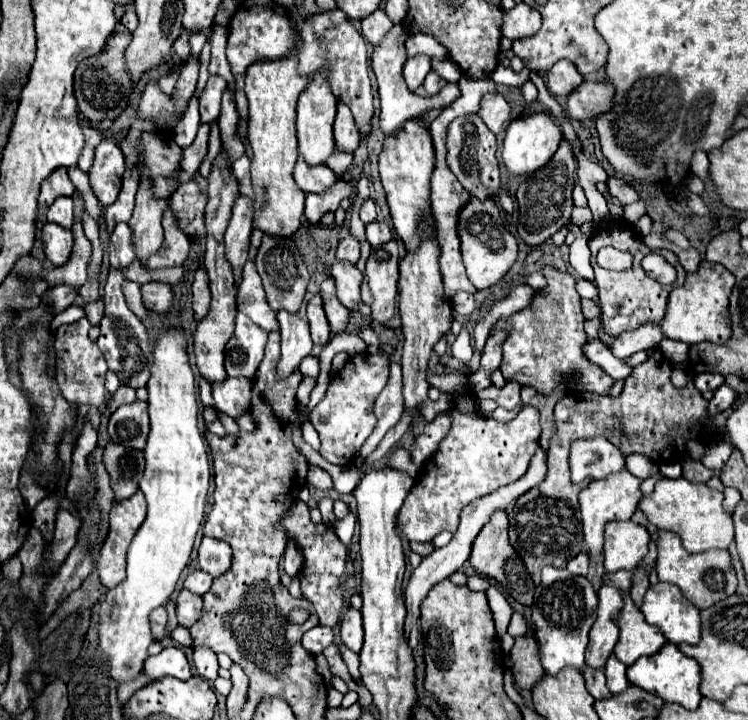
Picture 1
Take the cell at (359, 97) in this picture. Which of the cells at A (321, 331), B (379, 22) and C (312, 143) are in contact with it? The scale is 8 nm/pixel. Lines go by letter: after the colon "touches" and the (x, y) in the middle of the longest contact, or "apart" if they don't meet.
A: apart
B: touches (364, 39)
C: touches (328, 81)

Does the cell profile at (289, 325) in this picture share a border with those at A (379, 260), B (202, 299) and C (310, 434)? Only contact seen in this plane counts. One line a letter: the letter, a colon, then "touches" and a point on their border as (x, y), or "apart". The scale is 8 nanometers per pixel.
A: apart
B: apart
C: apart

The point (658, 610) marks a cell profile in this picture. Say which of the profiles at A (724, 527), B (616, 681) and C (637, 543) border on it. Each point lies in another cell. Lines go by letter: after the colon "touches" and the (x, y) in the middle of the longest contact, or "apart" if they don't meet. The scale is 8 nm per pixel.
A: apart
B: apart
C: apart

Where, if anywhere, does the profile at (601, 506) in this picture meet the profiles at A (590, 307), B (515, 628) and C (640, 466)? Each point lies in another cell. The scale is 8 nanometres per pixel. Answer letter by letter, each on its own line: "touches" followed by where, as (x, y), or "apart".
A: apart
B: apart
C: touches (632, 474)

